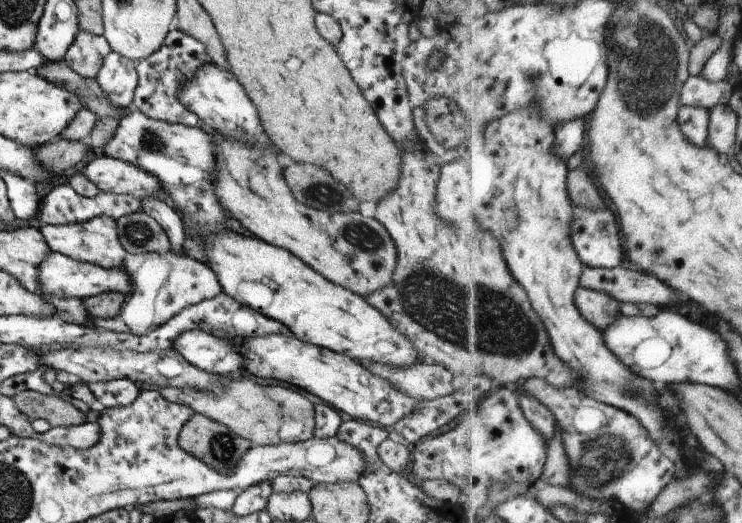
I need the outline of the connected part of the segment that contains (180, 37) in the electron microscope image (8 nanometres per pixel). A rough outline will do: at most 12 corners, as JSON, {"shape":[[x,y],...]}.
{"shape":[[172,27],[136,64],[134,107],[148,118],[189,127],[199,118],[177,90],[206,47]]}

